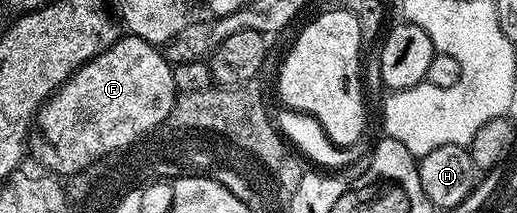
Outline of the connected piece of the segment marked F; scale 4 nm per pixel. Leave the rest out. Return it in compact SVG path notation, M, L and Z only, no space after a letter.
M125 35L75 70L45 102L39 114L39 129L41 125L54 147L56 168L63 173L84 165L110 146L129 141L135 133L148 134L156 125L166 124L177 95L173 65L166 54L150 41Z

